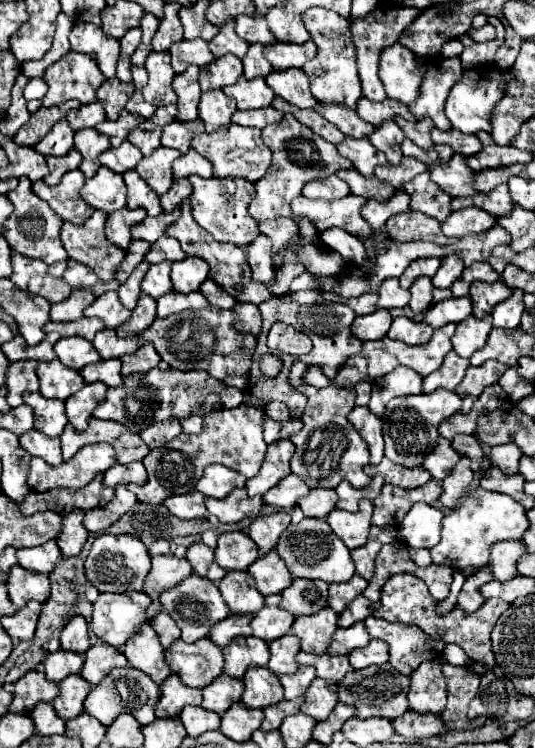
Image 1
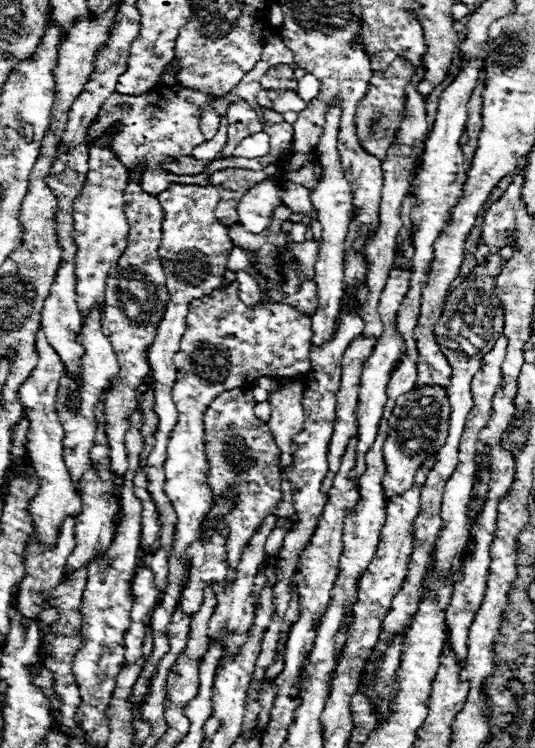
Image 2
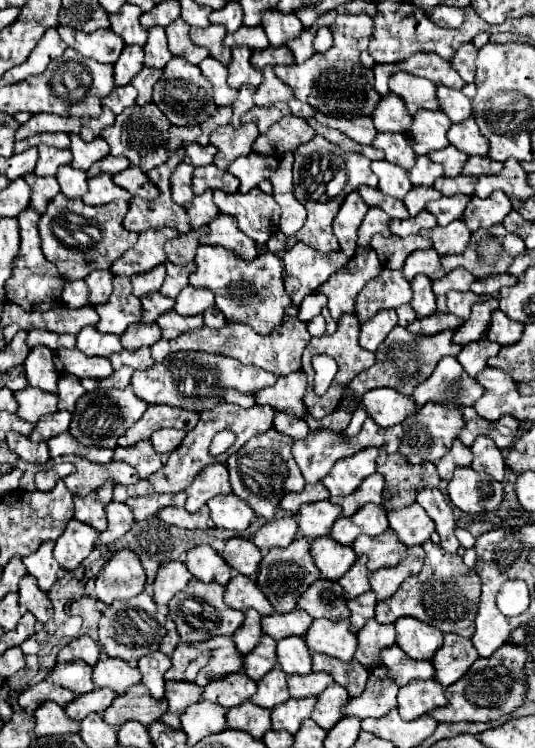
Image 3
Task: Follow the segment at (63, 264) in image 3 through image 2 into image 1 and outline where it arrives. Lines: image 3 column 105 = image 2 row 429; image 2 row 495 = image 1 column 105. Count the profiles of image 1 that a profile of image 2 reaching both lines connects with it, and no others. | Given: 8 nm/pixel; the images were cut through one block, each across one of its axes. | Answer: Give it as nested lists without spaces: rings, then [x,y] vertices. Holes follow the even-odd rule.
[[[94,210],[94,214],[80,226],[62,222],[60,240],[68,252],[68,258],[92,268],[100,280],[112,282],[126,252],[108,242],[104,236],[106,216],[106,212]]]

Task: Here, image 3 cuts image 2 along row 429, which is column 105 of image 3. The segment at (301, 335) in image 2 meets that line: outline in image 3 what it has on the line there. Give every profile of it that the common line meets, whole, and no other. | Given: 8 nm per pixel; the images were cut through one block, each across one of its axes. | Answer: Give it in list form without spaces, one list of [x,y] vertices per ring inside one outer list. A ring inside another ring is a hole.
[[[100,174],[88,180],[88,192],[82,196],[82,202],[90,206],[98,206],[98,204],[108,204],[112,200],[130,200],[130,198],[132,196],[128,196],[124,188],[118,188],[112,182],[112,176]]]

